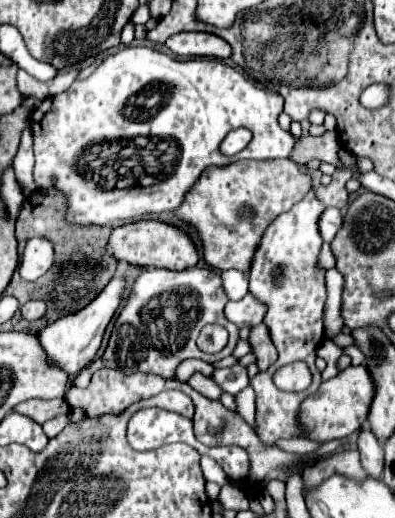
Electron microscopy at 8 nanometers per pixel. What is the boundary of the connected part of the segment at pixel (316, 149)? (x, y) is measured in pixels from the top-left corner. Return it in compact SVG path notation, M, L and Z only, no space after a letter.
M325 131L319 137L301 137L297 139L297 145L293 147L293 153L289 155L291 161L297 165L307 165L309 161L317 159L321 163L333 163L337 169L342 163L337 159L337 151L341 149L341 139L337 137L337 131Z

